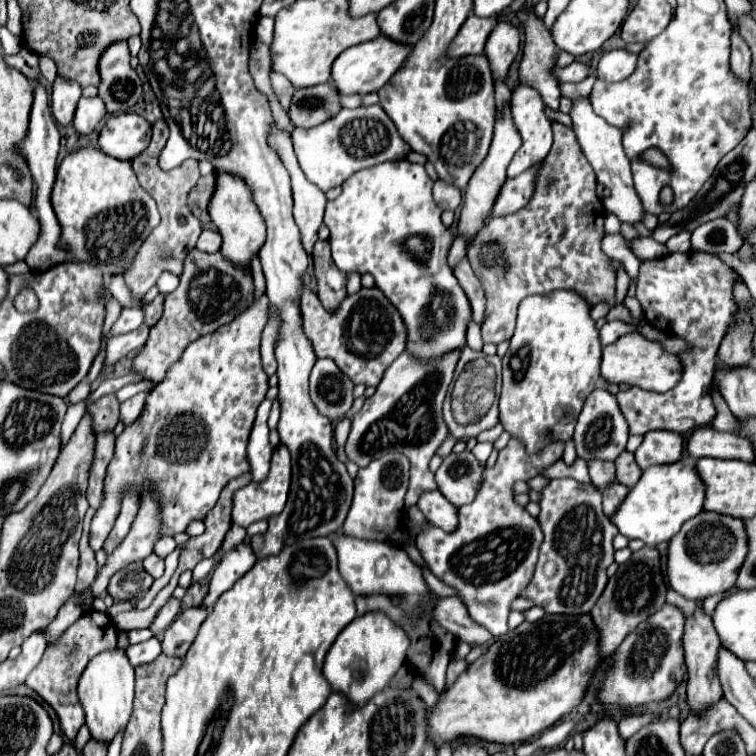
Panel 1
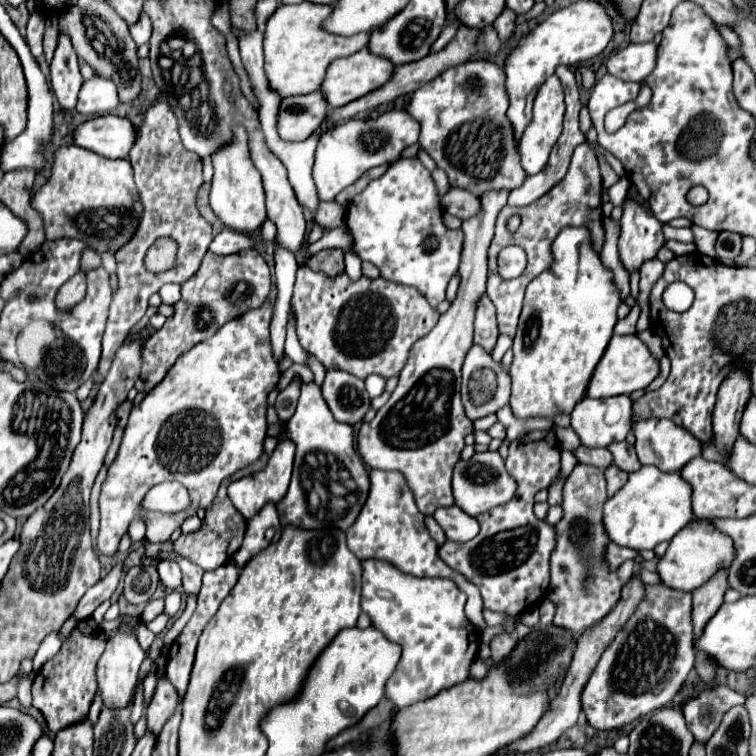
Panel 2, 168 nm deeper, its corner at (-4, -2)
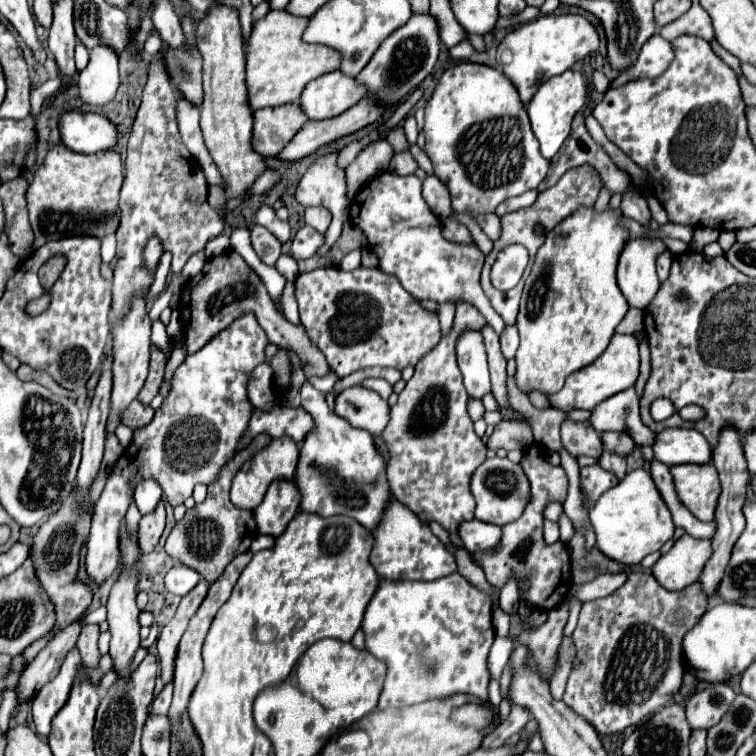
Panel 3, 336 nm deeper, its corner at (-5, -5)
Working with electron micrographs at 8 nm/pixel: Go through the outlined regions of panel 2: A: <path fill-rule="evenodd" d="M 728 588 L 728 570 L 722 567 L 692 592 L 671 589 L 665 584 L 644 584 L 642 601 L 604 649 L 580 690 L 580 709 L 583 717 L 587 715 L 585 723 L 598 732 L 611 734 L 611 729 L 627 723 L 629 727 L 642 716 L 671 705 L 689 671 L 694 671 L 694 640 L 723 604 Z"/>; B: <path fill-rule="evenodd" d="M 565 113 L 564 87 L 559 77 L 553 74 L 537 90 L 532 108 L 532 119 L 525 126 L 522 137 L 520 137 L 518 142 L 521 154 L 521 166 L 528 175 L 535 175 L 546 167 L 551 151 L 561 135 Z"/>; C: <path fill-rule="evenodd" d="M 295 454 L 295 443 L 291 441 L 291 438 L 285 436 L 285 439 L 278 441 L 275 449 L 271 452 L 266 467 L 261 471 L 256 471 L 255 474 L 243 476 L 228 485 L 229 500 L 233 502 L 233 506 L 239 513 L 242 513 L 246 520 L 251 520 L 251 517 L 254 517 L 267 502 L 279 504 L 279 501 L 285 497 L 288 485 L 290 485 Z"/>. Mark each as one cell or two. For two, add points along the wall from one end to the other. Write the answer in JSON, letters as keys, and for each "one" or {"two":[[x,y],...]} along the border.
{"A":{"two":[[692,592],[691,624],[695,638]]},"B":"one","C":"one"}

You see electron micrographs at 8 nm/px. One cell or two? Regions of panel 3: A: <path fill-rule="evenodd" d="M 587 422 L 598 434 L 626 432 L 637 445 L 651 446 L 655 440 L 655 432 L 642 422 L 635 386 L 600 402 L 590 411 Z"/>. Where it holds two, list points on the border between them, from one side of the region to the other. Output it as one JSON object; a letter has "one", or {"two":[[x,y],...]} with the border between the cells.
{"A":"one"}

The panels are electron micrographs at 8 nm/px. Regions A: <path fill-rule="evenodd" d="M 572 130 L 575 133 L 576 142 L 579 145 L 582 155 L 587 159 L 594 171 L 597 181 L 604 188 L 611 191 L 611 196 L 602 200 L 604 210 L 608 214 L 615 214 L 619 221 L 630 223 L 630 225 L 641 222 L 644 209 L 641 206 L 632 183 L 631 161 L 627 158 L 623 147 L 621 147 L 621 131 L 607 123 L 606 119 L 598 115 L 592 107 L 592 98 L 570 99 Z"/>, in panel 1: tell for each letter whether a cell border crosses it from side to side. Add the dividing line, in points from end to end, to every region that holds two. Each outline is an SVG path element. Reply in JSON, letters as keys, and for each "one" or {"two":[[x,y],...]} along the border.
{"A":"one"}

